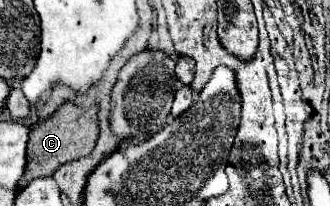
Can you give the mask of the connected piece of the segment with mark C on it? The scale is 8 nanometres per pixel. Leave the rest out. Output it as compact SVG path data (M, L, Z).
M63 102L49 118L39 120L29 134L27 144L27 170L23 174L21 186L29 184L35 178L51 176L59 166L65 162L83 158L91 154L95 148L95 142L99 138L99 118L97 118L99 106L79 106L75 102Z

